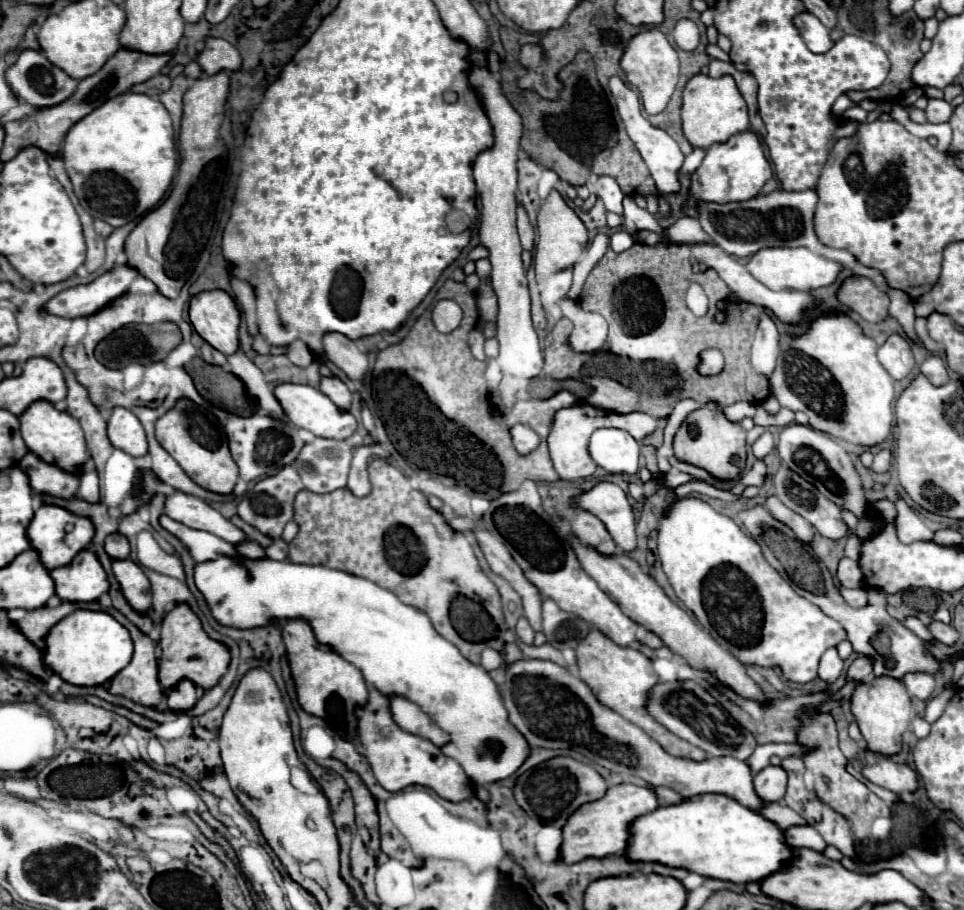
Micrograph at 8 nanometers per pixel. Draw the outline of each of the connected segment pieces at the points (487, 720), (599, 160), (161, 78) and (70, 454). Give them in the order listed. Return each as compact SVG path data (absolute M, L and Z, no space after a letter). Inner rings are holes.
M218 557L216 561L204 561L204 563L196 563L194 565L194 583L198 587L198 591L204 595L208 607L210 607L210 613L212 617L220 623L220 625L230 625L230 627L236 627L236 629L254 629L254 627L266 627L274 621L288 621L288 619L304 619L314 635L316 635L316 641L322 643L322 645L328 645L330 649L334 649L340 657L344 657L348 663L352 663L354 667L358 667L364 675L364 681L368 687L376 687L380 693L384 695L402 695L410 701L414 701L418 707L422 707L426 713L430 713L434 717L434 721L440 725L440 729L444 729L446 733L450 733L450 743L442 747L442 753L456 759L462 769L466 771L466 775L478 783L478 785L488 785L488 783L494 783L494 781L500 781L500 779L506 779L510 777L522 763L524 759L528 757L530 753L530 747L526 743L526 739L518 733L518 729L508 721L508 711L502 703L502 697L500 697L500 691L496 687L496 683L490 679L488 671L482 667L482 665L474 665L470 663L468 659L464 659L460 655L460 651L450 643L446 641L442 635L438 635L428 619L426 613L410 607L410 605L404 605L394 593L390 593L388 589L382 589L378 587L376 583L364 579L364 577L356 577L352 573L344 573L344 571L338 571L338 569L328 569L324 565L296 565L296 563L290 563L290 561L274 561L274 559L248 559L248 557Z
M626 137L616 147L600 151L594 157L592 173L610 175L616 179L624 195L650 195L658 193L642 157L638 155L632 141Z
M156 75L156 77L140 83L140 85L134 85L132 91L134 93L144 93L144 95L150 95L150 97L156 97L156 95L168 91L170 89L170 83L172 81L170 81L168 75Z
M36 401L20 415L20 425L22 425L20 427L22 439L36 457L40 457L42 461L56 465L68 473L82 473L86 469L88 449L86 449L84 433L80 429L80 423L70 413L58 411L48 401Z

